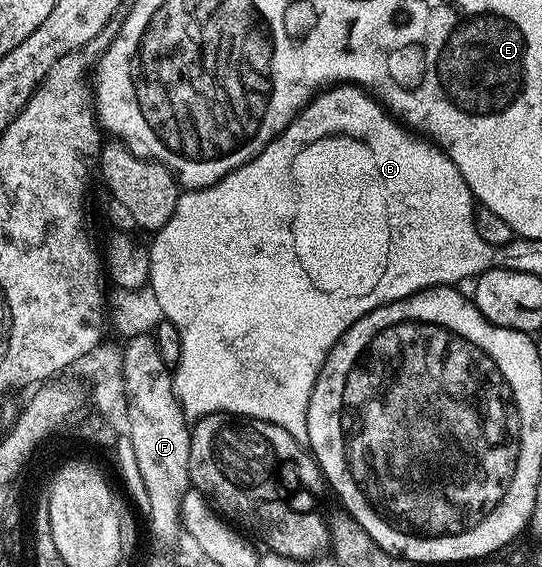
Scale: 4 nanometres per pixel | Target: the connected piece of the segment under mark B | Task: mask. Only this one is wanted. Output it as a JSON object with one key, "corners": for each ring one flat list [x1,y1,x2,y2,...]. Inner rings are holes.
{"corners":[[346,83,322,90,252,161,246,161,207,189,180,192,173,215,149,241,149,286,161,303,164,318,171,321,181,335,181,359,174,366,173,380,175,394,179,396,184,410,192,414,195,412,195,415,222,411,256,417,289,431,299,445,306,446,309,439,309,399,313,395,317,375,328,351,337,344,341,335,345,335,345,331,349,331,349,327,353,327,353,323,357,323,357,319,377,307,405,299,422,289,463,283,459,281,466,277,474,279,486,271,483,261,491,261,491,252,485,251,485,245,475,245,478,234,474,225,476,210,477,202,471,196,471,188,453,159,449,159,449,155,438,145,400,124,368,90]]}

